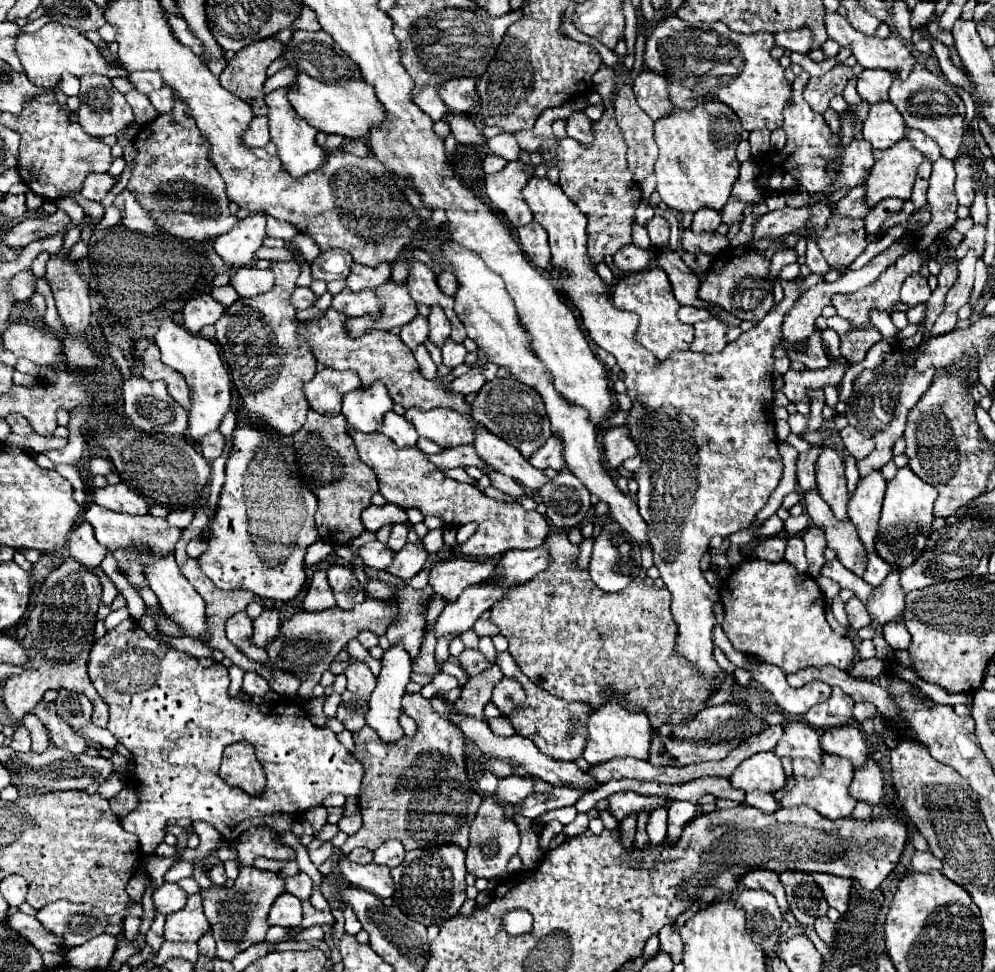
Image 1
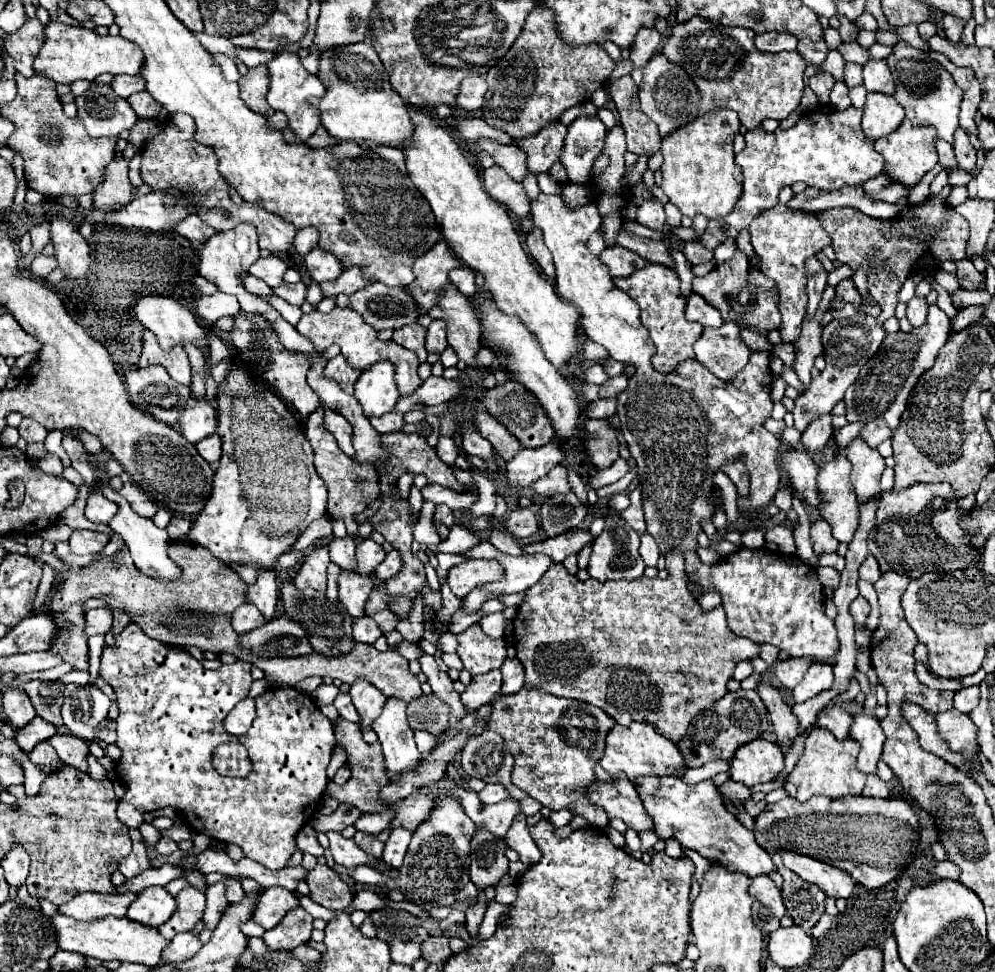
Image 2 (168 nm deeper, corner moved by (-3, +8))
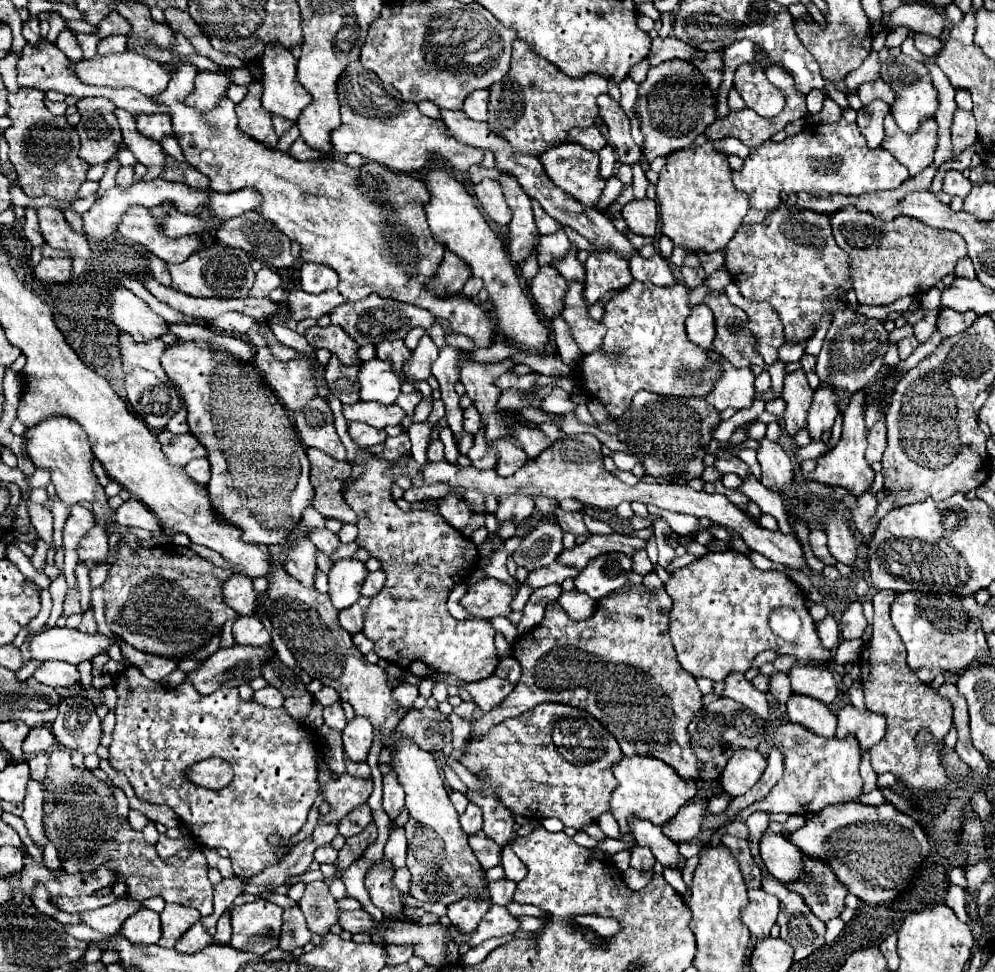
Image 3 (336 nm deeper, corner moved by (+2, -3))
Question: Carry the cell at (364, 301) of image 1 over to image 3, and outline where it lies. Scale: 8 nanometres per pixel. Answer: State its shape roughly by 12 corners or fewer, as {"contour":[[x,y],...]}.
{"contour":[[371,294],[331,312],[357,344],[405,338],[435,316]]}

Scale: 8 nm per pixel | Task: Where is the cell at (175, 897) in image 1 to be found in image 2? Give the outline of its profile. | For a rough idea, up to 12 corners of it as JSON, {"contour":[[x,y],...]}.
{"contour":[[148,887],[128,907],[126,917],[160,927],[176,901],[164,887]]}

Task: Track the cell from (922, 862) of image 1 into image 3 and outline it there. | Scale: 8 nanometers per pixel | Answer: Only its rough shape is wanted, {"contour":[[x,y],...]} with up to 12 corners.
{"contour":[[951,884],[945,904],[969,922],[965,890]]}

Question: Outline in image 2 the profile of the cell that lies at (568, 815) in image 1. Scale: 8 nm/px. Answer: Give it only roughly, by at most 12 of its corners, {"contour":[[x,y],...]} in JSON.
{"contour":[[492,729],[472,737],[460,763],[470,777],[502,783],[524,815],[542,805],[512,785],[514,757]]}

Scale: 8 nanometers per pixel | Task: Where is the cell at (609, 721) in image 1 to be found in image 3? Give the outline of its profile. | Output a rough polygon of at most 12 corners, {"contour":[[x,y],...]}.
{"contour":[[655,756],[613,766],[611,812],[661,826],[697,792]]}

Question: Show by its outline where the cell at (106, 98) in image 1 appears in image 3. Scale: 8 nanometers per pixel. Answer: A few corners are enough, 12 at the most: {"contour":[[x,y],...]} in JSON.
{"contour":[[85,112],[79,156],[111,160],[123,142],[115,114]]}

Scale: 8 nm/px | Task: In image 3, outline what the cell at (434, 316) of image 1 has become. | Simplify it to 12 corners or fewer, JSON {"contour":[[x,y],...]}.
{"contour":[[423,334],[405,374],[417,380],[431,376],[439,348]]}

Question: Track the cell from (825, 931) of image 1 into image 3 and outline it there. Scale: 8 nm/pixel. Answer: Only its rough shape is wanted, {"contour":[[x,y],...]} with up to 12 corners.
{"contour":[[805,856],[805,880],[785,886],[805,896],[819,920],[845,908],[847,888],[821,860]]}

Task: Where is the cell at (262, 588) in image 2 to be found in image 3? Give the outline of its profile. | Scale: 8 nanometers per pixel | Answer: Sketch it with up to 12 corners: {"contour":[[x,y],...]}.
{"contour":[[233,574],[223,598],[241,616],[253,616],[259,596],[253,580]]}

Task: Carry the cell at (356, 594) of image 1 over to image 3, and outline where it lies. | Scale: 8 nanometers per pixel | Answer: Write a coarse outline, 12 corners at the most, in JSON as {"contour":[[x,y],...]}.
{"contour":[[361,596],[339,612],[339,624],[349,634],[363,630],[369,598]]}

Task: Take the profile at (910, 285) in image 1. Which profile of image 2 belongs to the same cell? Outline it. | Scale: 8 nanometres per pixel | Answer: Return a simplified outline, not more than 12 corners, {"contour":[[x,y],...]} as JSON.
{"contour":[[912,297],[906,317],[912,327],[926,321],[926,299]]}

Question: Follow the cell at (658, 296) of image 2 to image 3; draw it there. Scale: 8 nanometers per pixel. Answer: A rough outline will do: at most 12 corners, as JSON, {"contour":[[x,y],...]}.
{"contour":[[633,280],[607,304],[580,388],[619,418],[637,390],[707,396],[687,288]]}

